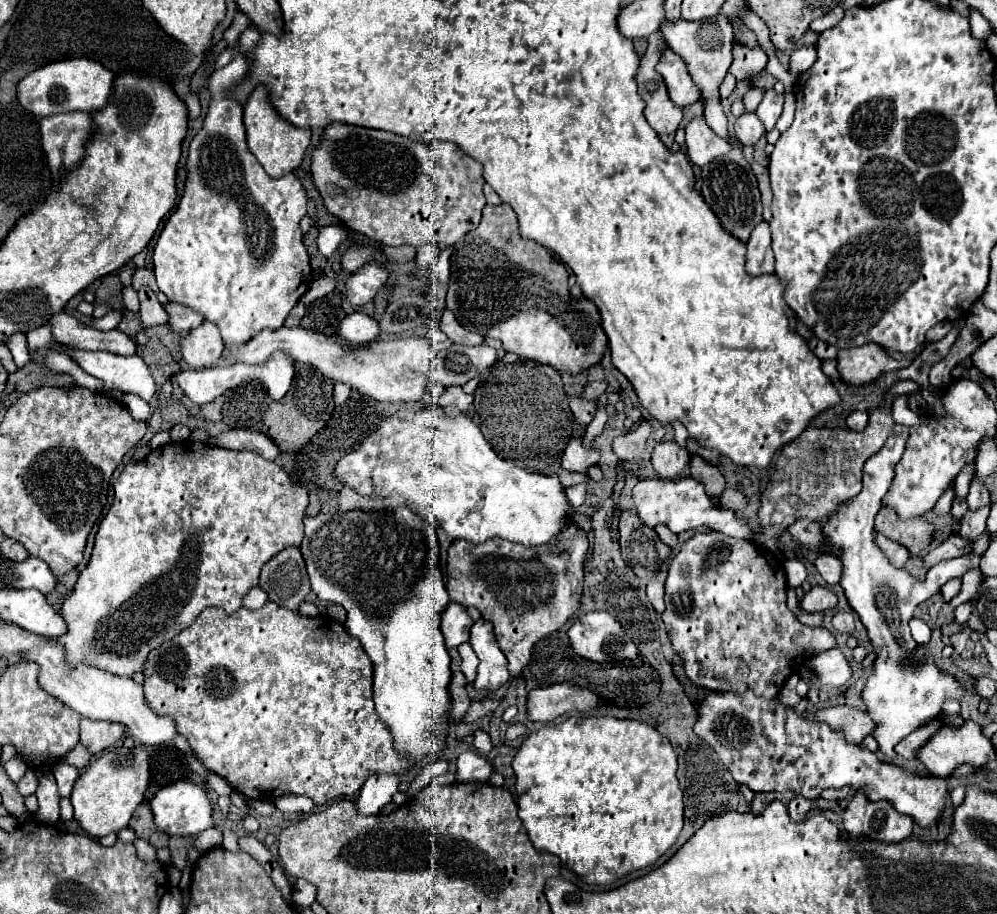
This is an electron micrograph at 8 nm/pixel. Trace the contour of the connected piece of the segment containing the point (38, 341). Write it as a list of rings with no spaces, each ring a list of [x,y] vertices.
[[[42,325],[42,327],[36,327],[36,329],[30,329],[26,333],[28,337],[28,347],[30,349],[38,349],[38,347],[52,347],[54,345],[54,339],[50,335],[50,325]]]

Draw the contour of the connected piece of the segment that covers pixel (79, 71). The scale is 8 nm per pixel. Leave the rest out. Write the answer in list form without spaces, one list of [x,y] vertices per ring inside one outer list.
[[[72,57],[66,61],[54,61],[54,65],[44,65],[42,69],[30,73],[30,77],[24,77],[18,83],[18,101],[26,111],[38,117],[64,113],[64,111],[92,113],[106,105],[112,81],[114,75],[102,63],[94,59]]]

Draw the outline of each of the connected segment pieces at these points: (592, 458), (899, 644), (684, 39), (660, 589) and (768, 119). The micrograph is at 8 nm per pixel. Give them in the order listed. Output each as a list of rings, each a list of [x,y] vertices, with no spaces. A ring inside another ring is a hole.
[[[572,437],[564,455],[562,455],[562,467],[566,471],[574,471],[574,473],[586,473],[590,465],[598,463],[600,459],[600,451],[594,447],[584,447],[582,445],[582,437]]]
[[[896,425],[894,433],[886,439],[882,449],[874,453],[864,463],[864,479],[862,479],[862,491],[858,497],[844,501],[836,513],[832,513],[822,527],[824,535],[824,551],[836,553],[842,561],[842,579],[840,585],[844,587],[844,593],[848,597],[848,603],[852,609],[860,615],[862,623],[868,629],[868,637],[872,641],[872,647],[878,651],[878,659],[874,663],[874,673],[868,679],[868,685],[862,693],[864,705],[870,713],[870,717],[876,723],[874,737],[880,743],[880,751],[884,753],[886,761],[894,761],[894,745],[902,741],[910,731],[916,731],[926,721],[930,721],[934,715],[942,711],[942,701],[946,697],[950,699],[962,699],[962,687],[958,681],[940,671],[932,657],[924,657],[920,665],[910,665],[908,659],[912,651],[916,651],[916,643],[910,635],[908,621],[914,615],[914,609],[926,601],[932,593],[936,593],[948,579],[962,577],[968,569],[978,567],[980,557],[956,557],[948,561],[940,561],[932,567],[926,581],[914,579],[906,569],[894,567],[890,559],[878,549],[874,541],[874,517],[880,509],[880,503],[890,489],[890,481],[894,479],[894,465],[900,461],[906,441],[910,437],[910,429],[906,425]]]
[[[724,15],[706,17],[706,21],[686,21],[686,19],[670,21],[670,19],[662,19],[660,33],[662,33],[664,41],[686,61],[694,83],[704,93],[704,97],[706,97],[706,105],[704,105],[706,123],[710,125],[710,129],[714,133],[718,133],[720,137],[728,139],[728,129],[726,129],[728,121],[726,121],[726,115],[724,115],[724,111],[720,107],[718,85],[726,77],[728,67],[732,63],[732,39],[734,39],[732,23]]]
[[[652,579],[648,583],[646,593],[648,593],[648,601],[654,605],[654,609],[658,613],[662,613],[664,611],[664,583],[658,581],[658,579]]]
[[[766,91],[764,93],[764,99],[760,101],[758,109],[756,109],[756,115],[758,119],[764,123],[766,131],[774,129],[780,113],[782,113],[782,105],[784,105],[784,97],[774,93],[774,91]]]

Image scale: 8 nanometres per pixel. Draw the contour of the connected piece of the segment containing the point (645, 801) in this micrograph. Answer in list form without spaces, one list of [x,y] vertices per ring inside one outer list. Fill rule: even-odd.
[[[568,717],[558,725],[546,725],[526,737],[512,761],[516,773],[518,815],[536,849],[556,855],[586,883],[612,883],[636,869],[652,865],[668,851],[684,821],[684,793],[676,779],[678,757],[654,727],[638,719],[616,717]]]

